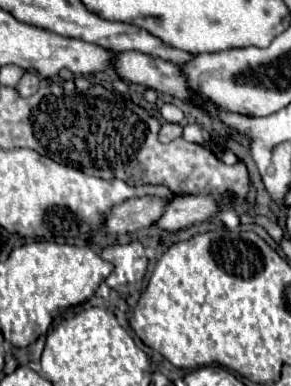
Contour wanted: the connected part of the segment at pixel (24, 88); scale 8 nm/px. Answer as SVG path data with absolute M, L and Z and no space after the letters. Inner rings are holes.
M25 73L23 75L23 79L19 81L19 85L17 85L17 91L19 91L19 95L23 95L23 97L31 97L37 89L39 89L39 77L35 75L35 73Z

